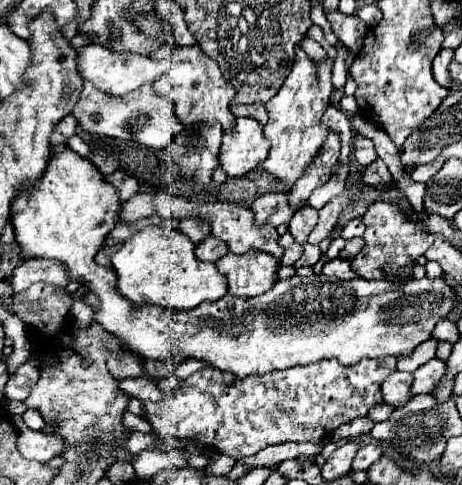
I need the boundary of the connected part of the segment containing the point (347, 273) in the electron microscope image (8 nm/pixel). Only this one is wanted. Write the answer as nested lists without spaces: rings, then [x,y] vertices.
[[[331,259],[323,265],[323,273],[328,277],[337,279],[355,279],[357,273],[351,269],[351,263],[345,259]]]

